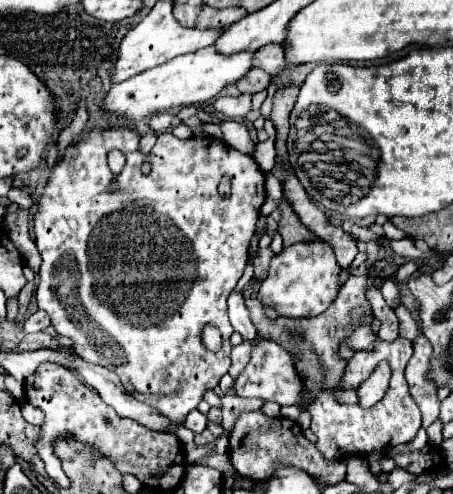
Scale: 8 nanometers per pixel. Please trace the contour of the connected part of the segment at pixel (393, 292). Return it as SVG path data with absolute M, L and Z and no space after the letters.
M390 276L384 278L384 286L382 286L382 296L386 300L386 304L396 310L400 306L400 292L398 292L398 286L390 280Z

